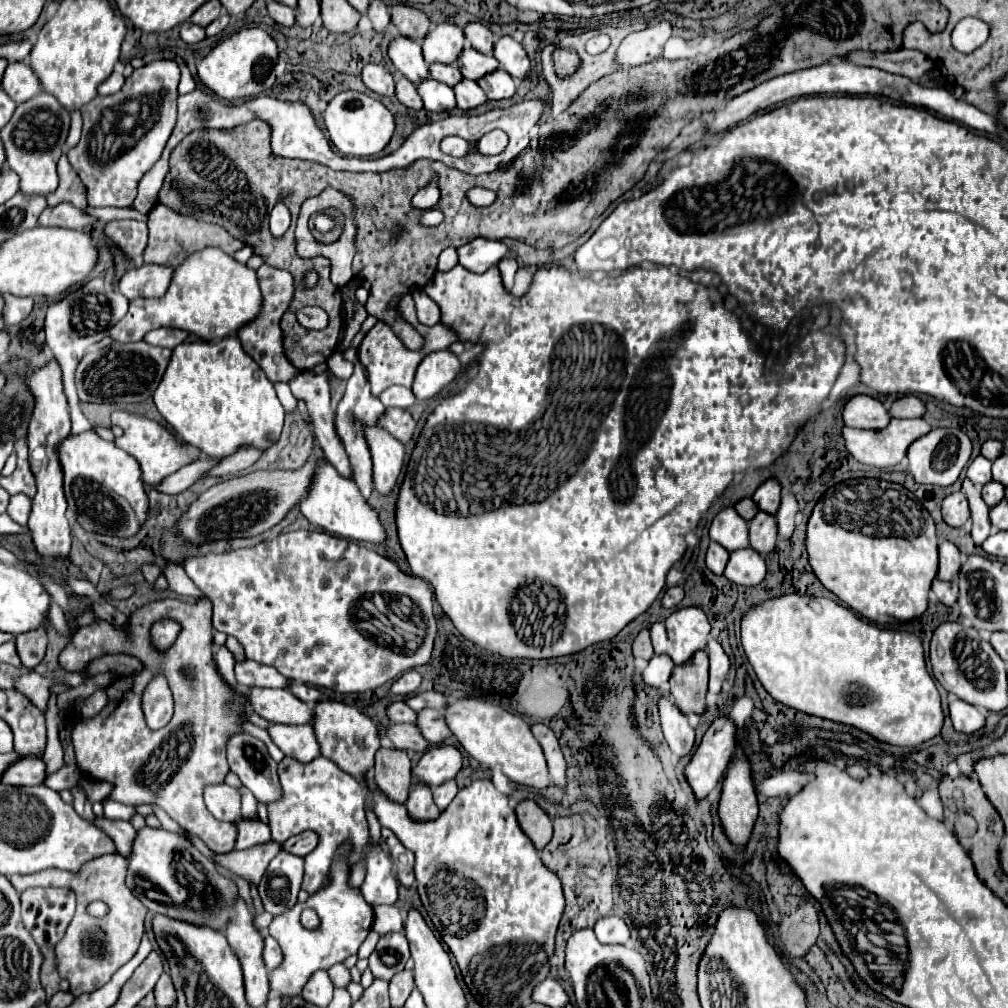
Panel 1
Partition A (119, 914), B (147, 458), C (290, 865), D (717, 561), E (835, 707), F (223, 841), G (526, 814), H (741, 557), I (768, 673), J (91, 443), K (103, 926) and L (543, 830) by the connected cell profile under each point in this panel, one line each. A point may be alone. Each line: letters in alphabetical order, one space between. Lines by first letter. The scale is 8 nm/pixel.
A K
B
C
D
E I
F
G L
H
J

